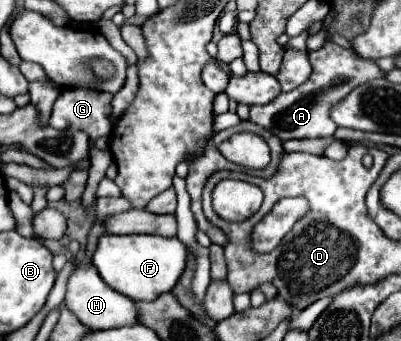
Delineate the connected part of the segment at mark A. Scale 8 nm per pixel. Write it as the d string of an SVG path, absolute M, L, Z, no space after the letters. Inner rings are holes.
M325 42L323 48L309 52L309 62L311 62L311 76L307 82L303 82L299 88L279 94L273 102L261 104L261 106L251 106L251 122L267 128L281 140L291 140L291 138L323 138L323 136L333 136L337 126L333 124L329 110L331 104L339 102L343 96L347 96L355 86L363 84L365 80L381 78L385 76L379 66L373 62L357 56L351 50L345 50L337 46L335 42Z

